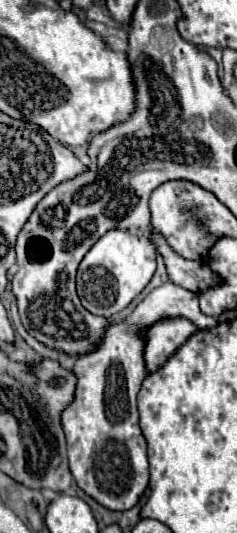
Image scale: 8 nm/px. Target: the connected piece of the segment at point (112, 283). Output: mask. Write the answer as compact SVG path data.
M111 229L107 231L91 249L89 253L83 257L79 271L77 271L77 293L79 299L83 303L83 307L99 317L111 317L119 311L123 311L149 283L149 279L153 277L157 269L157 245L153 243L153 239L147 235L131 235L129 231L121 231L121 229Z

